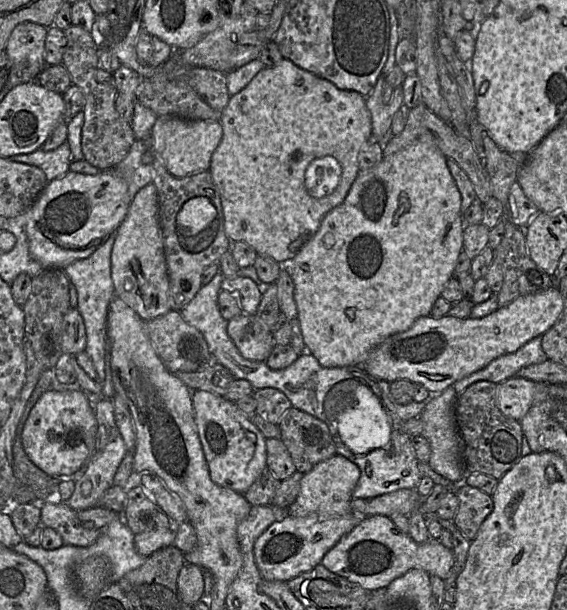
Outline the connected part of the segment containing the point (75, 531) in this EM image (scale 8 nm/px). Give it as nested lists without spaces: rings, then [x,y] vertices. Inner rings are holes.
[[[63,502],[43,503],[40,508],[40,525],[54,529],[61,536],[63,545],[90,546],[97,540],[101,531],[82,527],[76,514],[77,511]]]

